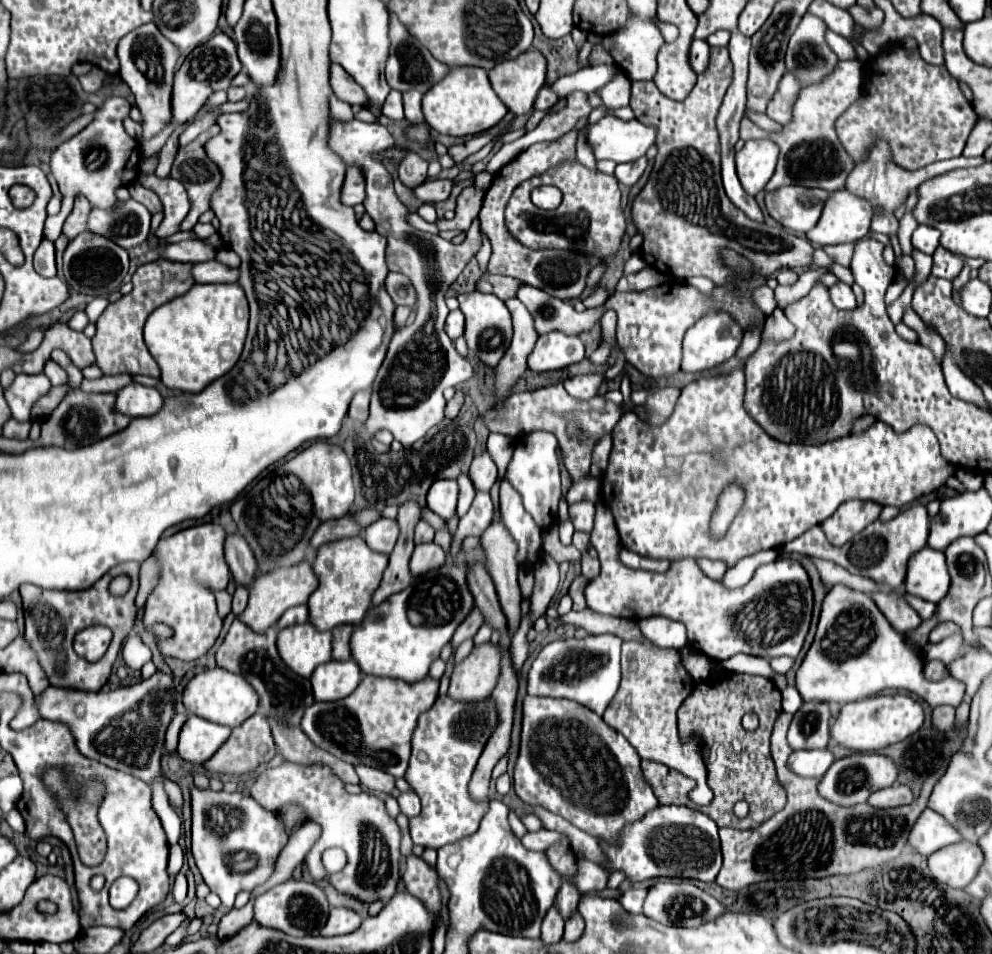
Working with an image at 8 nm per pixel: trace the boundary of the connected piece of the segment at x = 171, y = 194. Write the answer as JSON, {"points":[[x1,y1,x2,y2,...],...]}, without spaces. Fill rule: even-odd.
{"points":[[148,176,144,180,144,186,154,190,164,206,164,220,154,232,156,238,166,238,178,232,178,224,186,218,190,210,190,200,184,184,178,180,154,180,154,176]]}

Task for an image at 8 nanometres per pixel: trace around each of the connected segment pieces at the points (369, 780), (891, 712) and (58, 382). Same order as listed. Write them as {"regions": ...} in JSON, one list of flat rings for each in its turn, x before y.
{"regions":[[[358,764,356,772,360,776,360,784,368,790,380,790,380,792,388,794,394,788,394,776,390,776,388,772,382,772,382,770,366,766,366,764]],[[904,694,870,696,864,700,846,704,840,710,836,722,832,724,830,734,838,744,846,748,852,748,856,752,872,752,872,750,880,750,890,744,902,742,910,734,918,732,922,724,924,724,924,708,914,698]],[[48,360,46,362,46,366,44,366,44,374,48,376,48,380,52,382,52,386,62,386,62,384,66,384,66,372,54,362,54,360]]]}

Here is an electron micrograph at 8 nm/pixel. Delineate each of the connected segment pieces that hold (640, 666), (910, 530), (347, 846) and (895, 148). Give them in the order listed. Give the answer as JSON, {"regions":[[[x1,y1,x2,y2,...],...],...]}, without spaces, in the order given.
{"regions":[[[648,638,628,640,622,644,622,682,604,712,604,722,618,730,640,754,642,760,666,764,672,770,696,780,696,788,689,798,697,805,707,805,713,792,706,782,706,766,700,748,700,738,692,736,688,742,680,738,676,710,694,690,694,678,682,664,680,652,674,648,660,648]],[[916,504,916,506,910,506,908,510,900,512,890,522,880,522,880,520,872,522,858,536,854,536,854,540,850,540,850,544,844,544,842,548,834,548,824,538,822,528,814,526,814,528,810,528,810,532,804,532,802,536,784,544,782,552,788,552,788,554,798,552,798,554,814,556,814,558,832,560,832,562,840,564,842,568,846,568,850,574,860,574,860,576,872,578,874,582,878,582,890,590,898,590,904,586,904,580,906,580,908,558,912,558,918,550,922,550,926,546,928,526,930,526,930,516,928,516,926,506]],[[282,762,276,768,268,768,258,774,250,796,266,810,280,812,286,804,296,804,302,808,304,820,312,820,322,828,320,838,314,842,304,858,304,864,314,880,324,880,326,872,322,868,322,852,326,848,342,848,348,856,348,864,338,876,330,876,330,884,350,898,362,904,372,904,382,900,384,904,396,894,400,884,400,840,402,832,398,822,386,812,386,806,374,794,348,794,344,782,334,774,330,766,324,764,296,764]],[[890,44,888,48,880,50,876,56,864,62,864,72,866,78,862,86,862,96,856,102,852,102,834,124,836,134,848,156,854,160,854,164,864,162,878,140,884,140,890,146,892,162,904,170,920,170,932,162,962,156,968,134,976,124,976,112,962,96,958,80,950,78,944,66,938,68,924,62,918,48,908,50,902,44]]]}

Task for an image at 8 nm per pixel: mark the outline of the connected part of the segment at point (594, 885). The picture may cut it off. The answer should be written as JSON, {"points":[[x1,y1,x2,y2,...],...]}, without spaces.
{"points":[[578,858,578,872,574,876,574,884,584,892,600,892,608,886,610,872,604,870,602,866,588,862,584,858]]}

